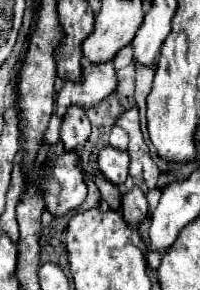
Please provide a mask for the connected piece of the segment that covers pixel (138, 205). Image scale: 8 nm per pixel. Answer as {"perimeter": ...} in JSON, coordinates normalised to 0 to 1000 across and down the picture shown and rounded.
{"perimeter":[[[665,645],[665,659],[615,672],[615,748],[645,776],[705,776],[745,748],[745,707],[725,686],[725,666],[695,645]]]}

